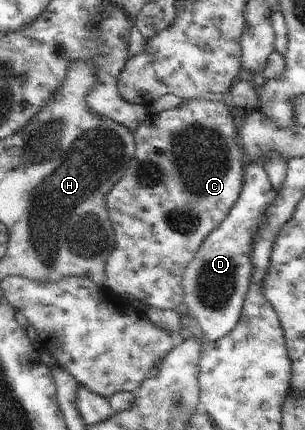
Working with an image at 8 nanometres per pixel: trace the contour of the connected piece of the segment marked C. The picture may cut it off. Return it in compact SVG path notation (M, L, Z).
M190 97L176 109L149 114L134 131L134 157L126 174L110 191L107 209L115 232L114 249L106 263L106 288L113 295L151 307L178 310L184 299L182 277L196 251L226 219L244 187L248 162L235 115L223 101Z

